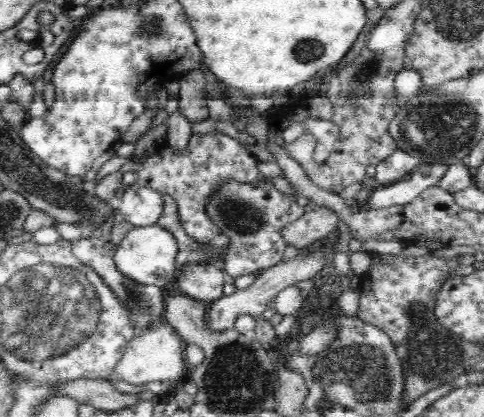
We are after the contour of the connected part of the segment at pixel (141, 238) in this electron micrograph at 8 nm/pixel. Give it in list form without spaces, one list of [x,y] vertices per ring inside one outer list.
[[[157,224],[145,226],[134,226],[125,235],[125,239],[116,247],[114,262],[119,271],[129,279],[134,279],[137,283],[155,284],[163,287],[176,278],[176,255],[179,245],[175,242],[175,237],[165,227]]]

